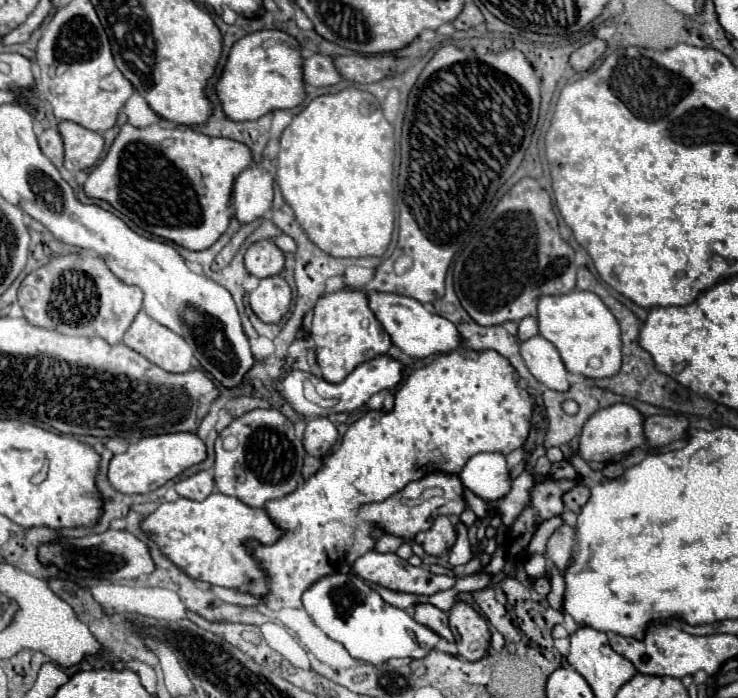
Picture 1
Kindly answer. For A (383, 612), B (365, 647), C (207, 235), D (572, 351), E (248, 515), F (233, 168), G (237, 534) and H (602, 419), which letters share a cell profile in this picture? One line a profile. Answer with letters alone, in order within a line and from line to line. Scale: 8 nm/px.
A B
C F
D
E G
H

